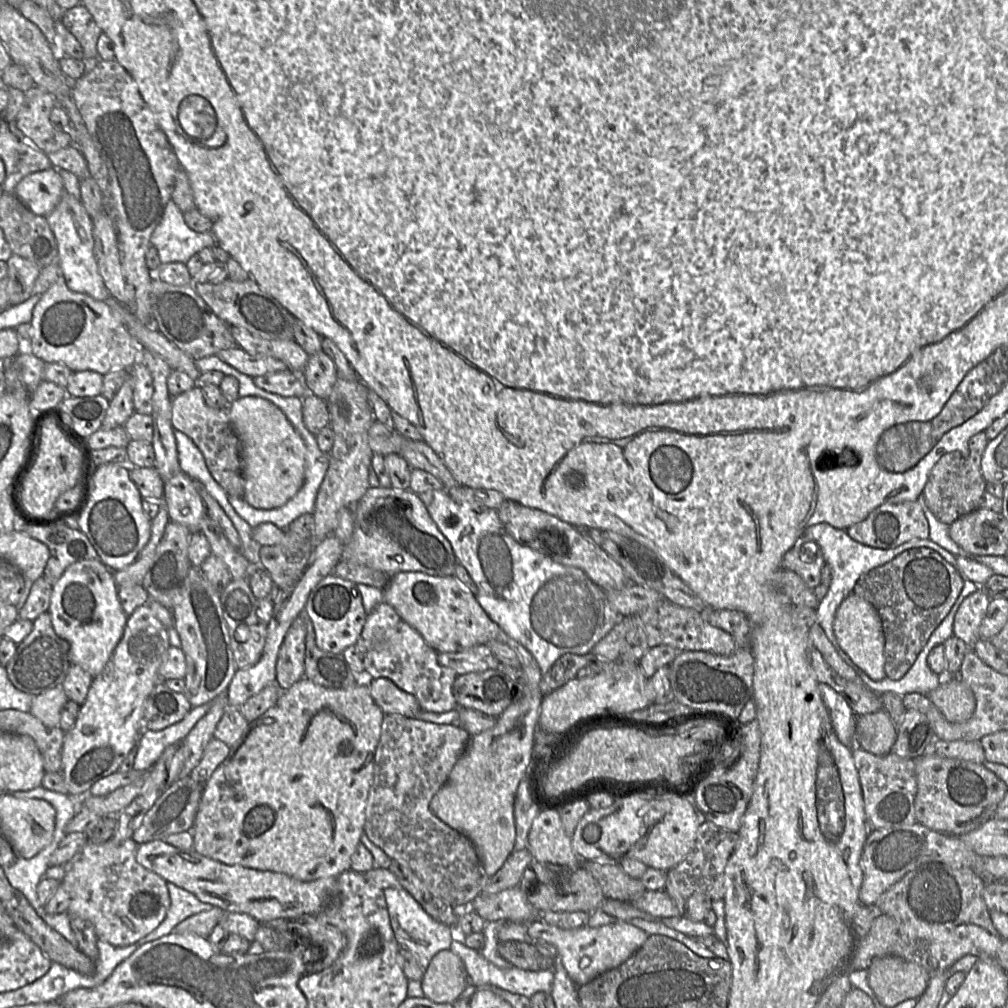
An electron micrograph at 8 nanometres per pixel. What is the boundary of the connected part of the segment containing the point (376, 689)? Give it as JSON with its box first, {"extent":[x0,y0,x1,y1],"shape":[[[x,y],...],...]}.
{"extent":[366,678,420,718],"shape":[[[388,678],[366,679],[370,695],[385,714],[399,714],[408,718],[420,711],[417,698],[401,690]]]}

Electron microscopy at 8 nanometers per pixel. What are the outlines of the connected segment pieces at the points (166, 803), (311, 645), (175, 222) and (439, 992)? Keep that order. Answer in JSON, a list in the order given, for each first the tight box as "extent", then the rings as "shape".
[{"extent":[131,775,204,845],"shape":[[[190,775],[173,783],[146,812],[131,838],[140,845],[154,840],[165,840],[169,835],[192,830],[204,784],[195,781]]]},{"extent":[299,612,363,689],"shape":[[[304,612],[299,618],[303,619],[306,626],[304,677],[331,689],[344,689],[356,685],[363,677],[353,673],[343,654],[319,649],[311,620]]]},{"extent":[150,200,218,264],"shape":[[[172,200],[165,207],[163,218],[150,238],[162,264],[186,264],[192,256],[215,242],[218,241],[211,232],[200,233],[190,229],[184,221],[184,213]]]},{"extent":[420,949,469,1004],"shape":[[[449,949],[433,956],[420,982],[424,997],[436,1003],[453,1004],[469,986],[461,958]]]}]

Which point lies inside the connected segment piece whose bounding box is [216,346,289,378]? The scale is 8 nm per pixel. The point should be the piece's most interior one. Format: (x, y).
(252, 365)

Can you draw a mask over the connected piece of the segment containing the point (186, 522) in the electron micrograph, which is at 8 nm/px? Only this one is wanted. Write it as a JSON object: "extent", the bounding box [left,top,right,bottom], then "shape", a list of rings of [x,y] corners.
{"extent":[161,471,206,533],"shape":[[[182,471],[164,483],[161,503],[171,521],[185,526],[191,533],[200,532],[200,522],[206,515],[205,505],[193,480]]]}

